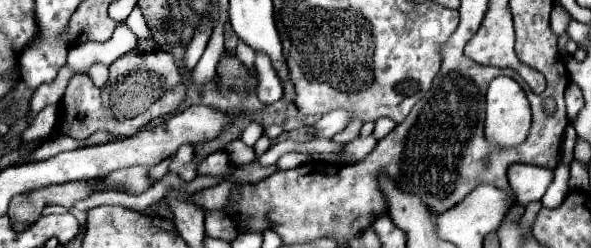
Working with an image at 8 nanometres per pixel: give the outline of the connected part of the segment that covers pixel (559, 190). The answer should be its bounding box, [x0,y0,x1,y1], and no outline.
[541,163,569,207]

